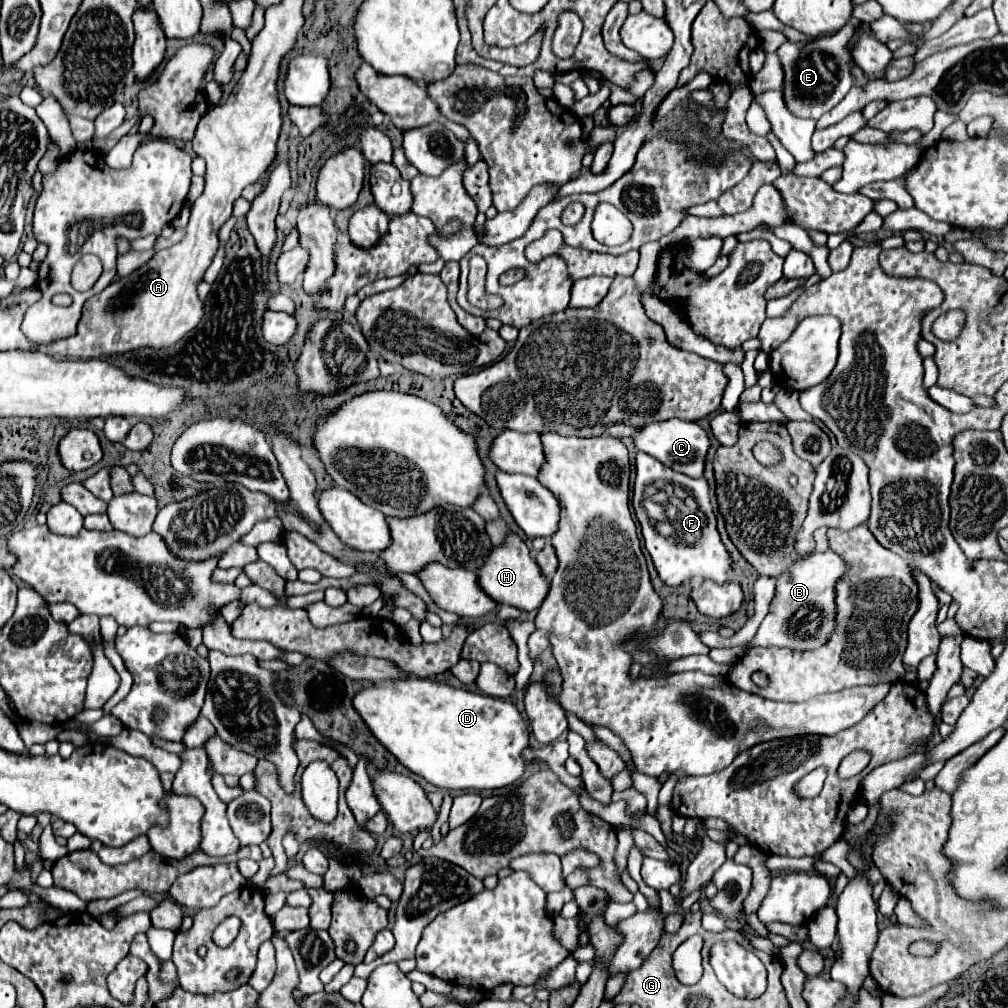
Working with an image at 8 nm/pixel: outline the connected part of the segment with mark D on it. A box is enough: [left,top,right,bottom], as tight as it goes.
[354,679,530,791]

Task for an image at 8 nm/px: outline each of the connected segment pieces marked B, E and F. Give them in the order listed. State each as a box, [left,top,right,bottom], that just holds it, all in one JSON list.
[[709,551,848,663],[778,19,862,121],[632,453,734,587]]

